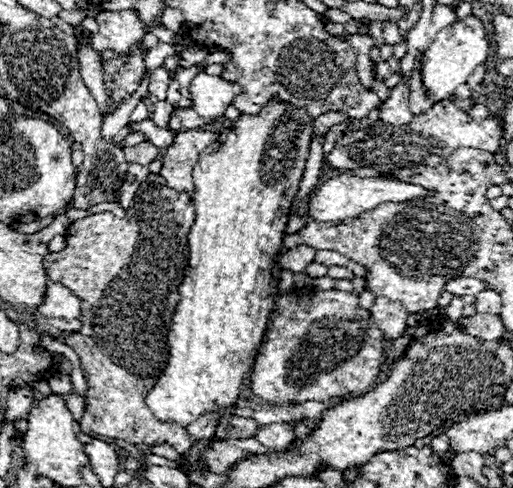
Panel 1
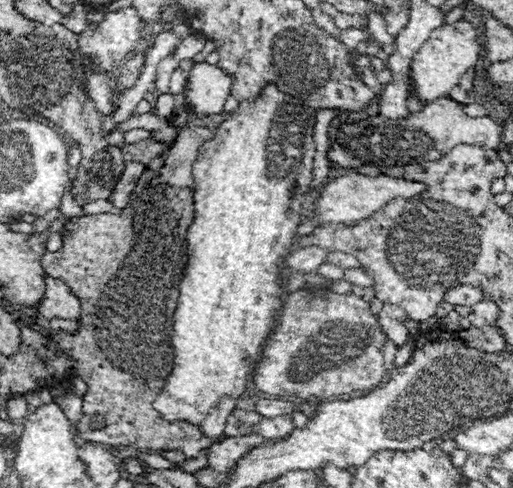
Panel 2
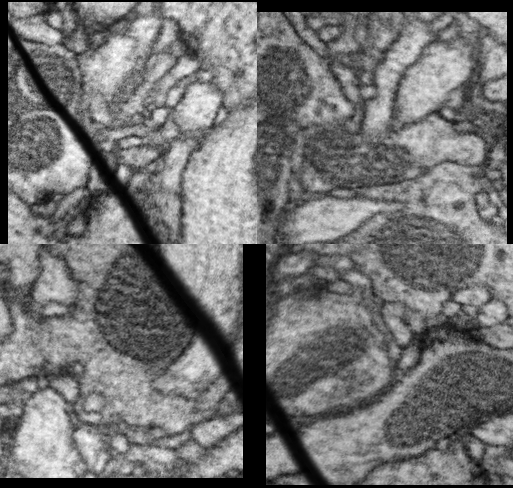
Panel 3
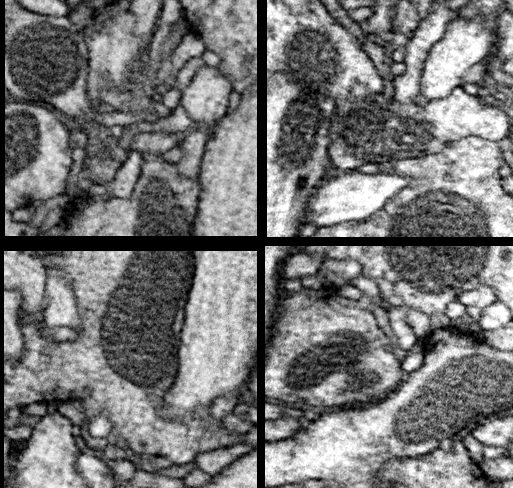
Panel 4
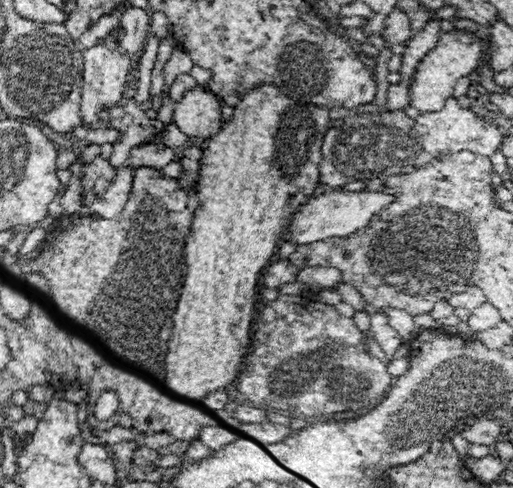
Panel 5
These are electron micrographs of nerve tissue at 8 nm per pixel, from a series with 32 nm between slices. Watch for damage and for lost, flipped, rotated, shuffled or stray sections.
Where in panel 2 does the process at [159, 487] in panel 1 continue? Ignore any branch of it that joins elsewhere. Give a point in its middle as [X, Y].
[174, 483]

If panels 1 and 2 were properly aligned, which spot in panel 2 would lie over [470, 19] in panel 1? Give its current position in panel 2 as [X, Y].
[462, 20]

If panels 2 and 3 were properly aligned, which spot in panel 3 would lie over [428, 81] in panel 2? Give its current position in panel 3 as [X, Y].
[417, 97]

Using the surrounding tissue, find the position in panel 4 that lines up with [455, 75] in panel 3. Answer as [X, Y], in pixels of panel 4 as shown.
[477, 50]

